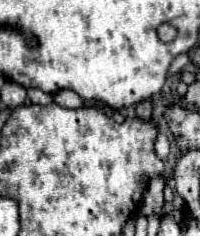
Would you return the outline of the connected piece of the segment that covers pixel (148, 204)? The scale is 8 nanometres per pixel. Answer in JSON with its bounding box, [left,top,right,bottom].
[140,178,166,218]

